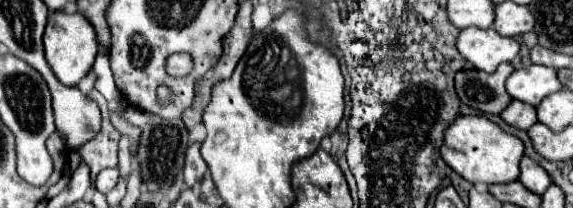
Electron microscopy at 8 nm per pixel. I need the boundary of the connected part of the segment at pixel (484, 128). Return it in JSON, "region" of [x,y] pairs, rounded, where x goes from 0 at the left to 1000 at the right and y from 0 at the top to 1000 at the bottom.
{"region":[[[799,553],[796,582],[775,639],[775,697],[768,707],[771,764],[799,841],[820,880],[890,880],[908,851],[908,764],[914,755],[914,688],[845,553]]]}

